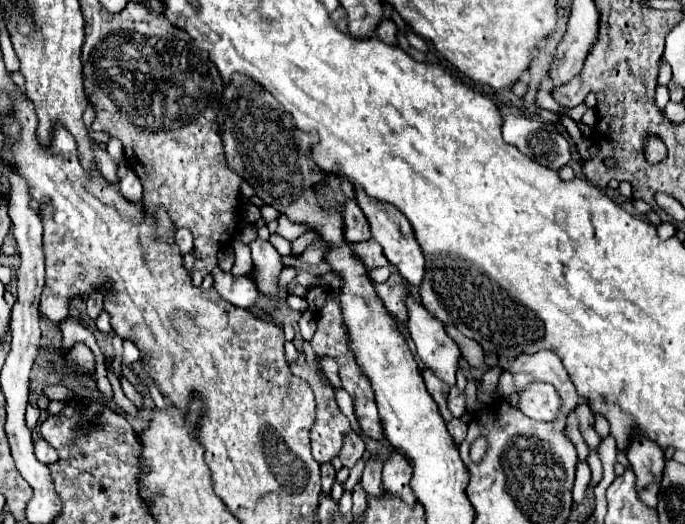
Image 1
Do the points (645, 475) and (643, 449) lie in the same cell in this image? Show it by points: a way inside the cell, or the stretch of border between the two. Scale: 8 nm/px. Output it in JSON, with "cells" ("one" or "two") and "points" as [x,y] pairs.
{"cells":"one","points":[[638,468]]}

